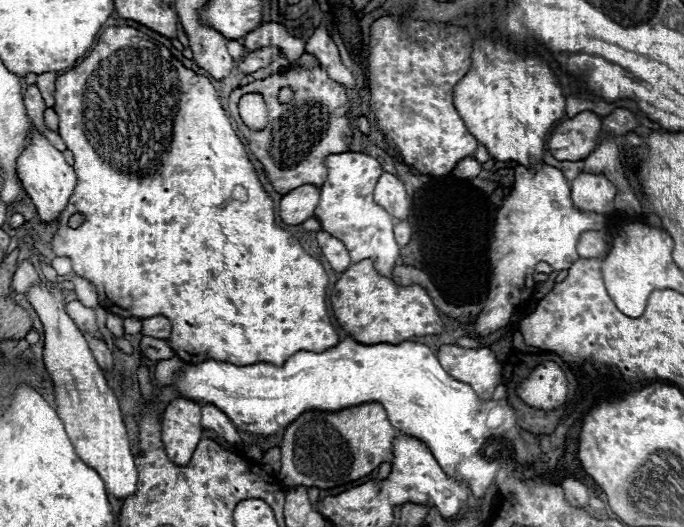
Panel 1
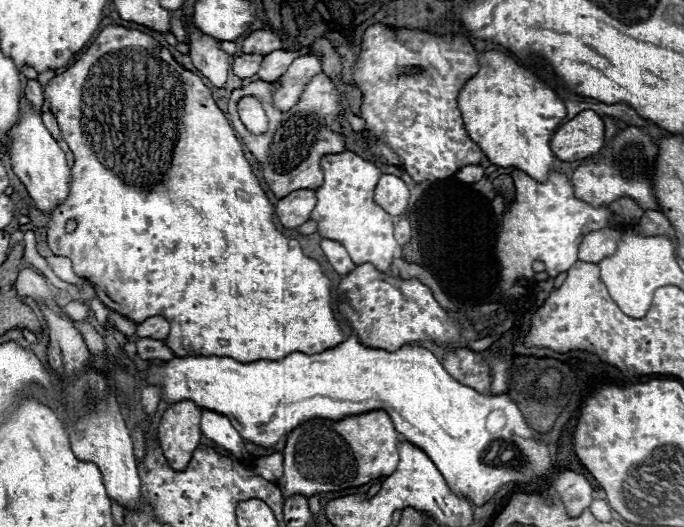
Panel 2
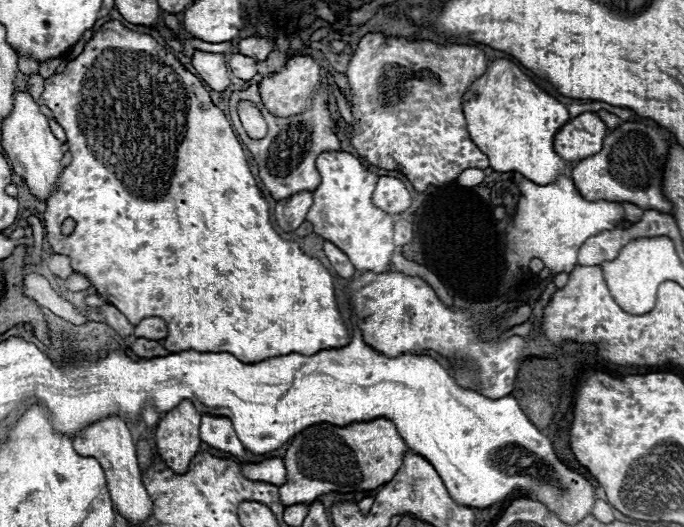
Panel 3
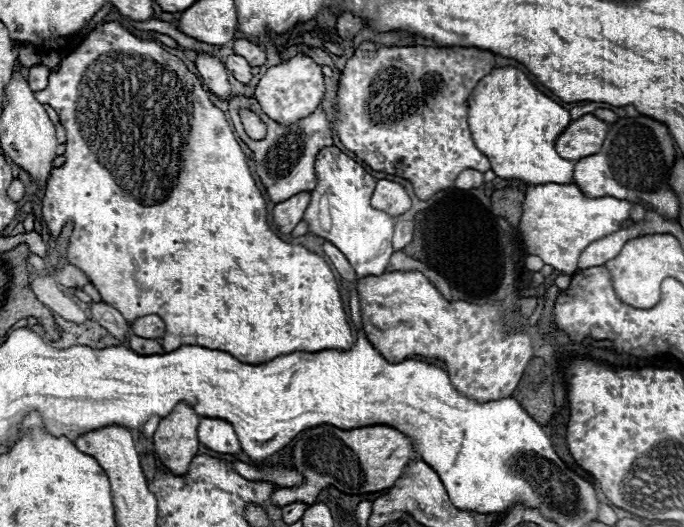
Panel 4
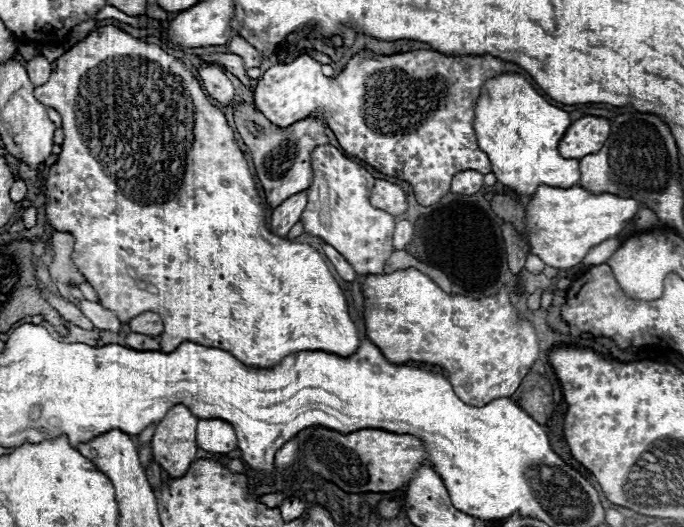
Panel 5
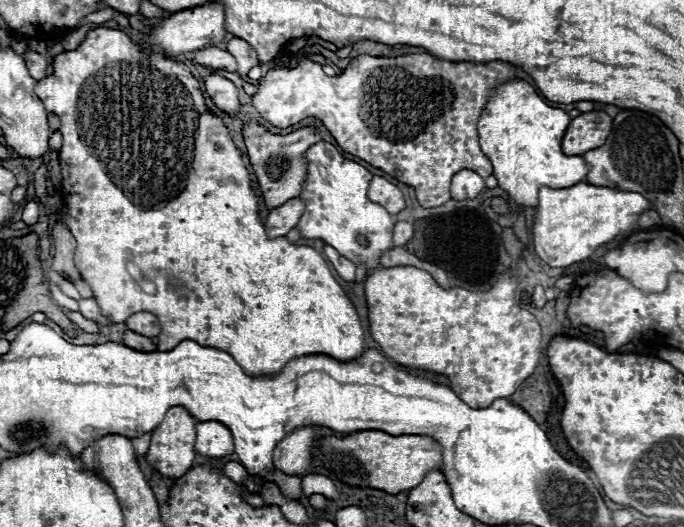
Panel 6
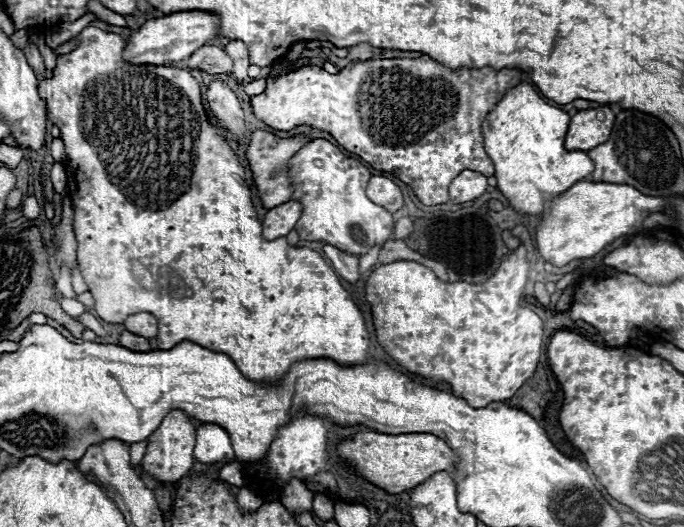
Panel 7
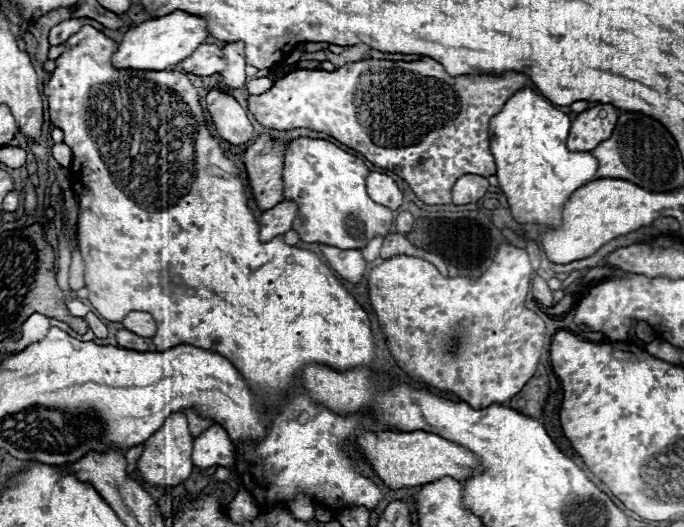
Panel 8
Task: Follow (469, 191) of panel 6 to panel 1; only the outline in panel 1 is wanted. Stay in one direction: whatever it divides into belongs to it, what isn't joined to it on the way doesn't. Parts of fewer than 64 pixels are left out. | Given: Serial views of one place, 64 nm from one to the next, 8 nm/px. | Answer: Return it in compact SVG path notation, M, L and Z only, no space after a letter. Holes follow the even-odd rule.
M464 158L464 160L460 160L456 164L456 168L452 170L452 174L458 176L458 178L476 178L480 174L480 170L482 170L482 164L478 160Z

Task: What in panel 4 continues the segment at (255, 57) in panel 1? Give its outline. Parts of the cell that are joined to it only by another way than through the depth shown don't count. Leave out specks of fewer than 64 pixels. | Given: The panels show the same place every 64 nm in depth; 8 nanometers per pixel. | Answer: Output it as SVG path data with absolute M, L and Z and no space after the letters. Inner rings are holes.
M232 54L226 58L226 68L232 72L232 76L244 84L252 80L252 66L248 64L246 58L240 58L238 54Z

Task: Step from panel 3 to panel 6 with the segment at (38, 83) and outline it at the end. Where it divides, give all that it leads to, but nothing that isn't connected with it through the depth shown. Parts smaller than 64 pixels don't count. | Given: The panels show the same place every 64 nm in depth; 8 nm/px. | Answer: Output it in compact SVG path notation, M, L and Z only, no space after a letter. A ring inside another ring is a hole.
M26 52L24 54L24 60L26 60L26 66L28 66L30 76L34 80L42 80L42 78L48 76L48 72L46 72L48 64L46 64L46 58L44 56L40 56L38 52Z

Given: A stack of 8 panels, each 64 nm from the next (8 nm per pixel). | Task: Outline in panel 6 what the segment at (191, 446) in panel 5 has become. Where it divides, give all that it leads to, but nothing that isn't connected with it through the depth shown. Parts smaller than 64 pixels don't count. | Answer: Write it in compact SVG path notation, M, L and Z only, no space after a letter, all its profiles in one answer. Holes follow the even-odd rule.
M174 406L166 412L164 422L152 432L148 462L168 478L180 478L192 468L196 450L196 424L184 406Z

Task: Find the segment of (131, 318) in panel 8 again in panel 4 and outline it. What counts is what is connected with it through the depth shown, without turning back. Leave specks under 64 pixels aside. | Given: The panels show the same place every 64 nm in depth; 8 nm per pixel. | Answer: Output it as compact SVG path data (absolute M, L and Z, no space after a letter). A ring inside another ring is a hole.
M144 316L132 322L132 334L142 336L142 338L162 338L164 336L164 322L158 316Z

